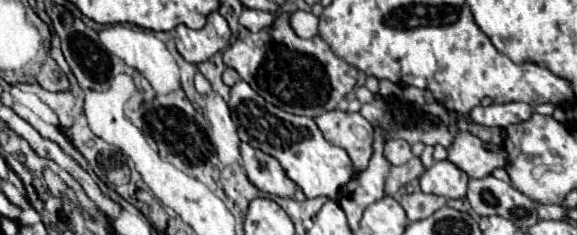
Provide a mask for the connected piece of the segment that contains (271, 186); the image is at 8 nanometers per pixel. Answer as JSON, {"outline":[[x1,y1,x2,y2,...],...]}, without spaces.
{"outline":[[241,143,241,157,243,157,243,167,247,171,247,177,259,189,279,197,291,197,295,193,297,185,285,175,277,159,265,155,259,149,253,149,247,143]]}

